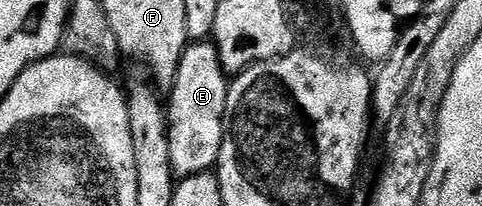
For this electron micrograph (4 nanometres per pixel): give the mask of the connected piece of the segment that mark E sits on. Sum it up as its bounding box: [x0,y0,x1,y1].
[167,41,229,178]

